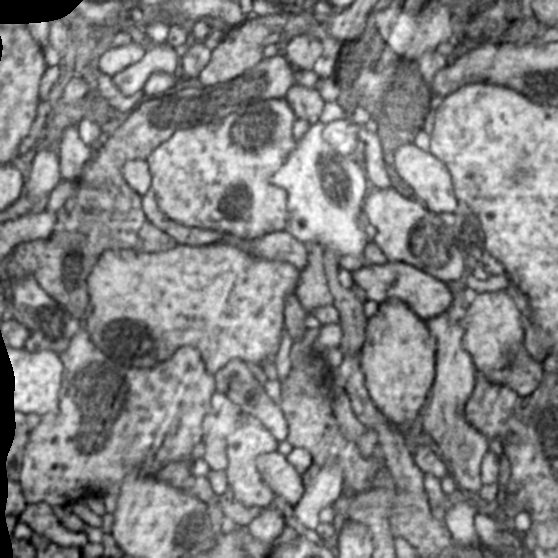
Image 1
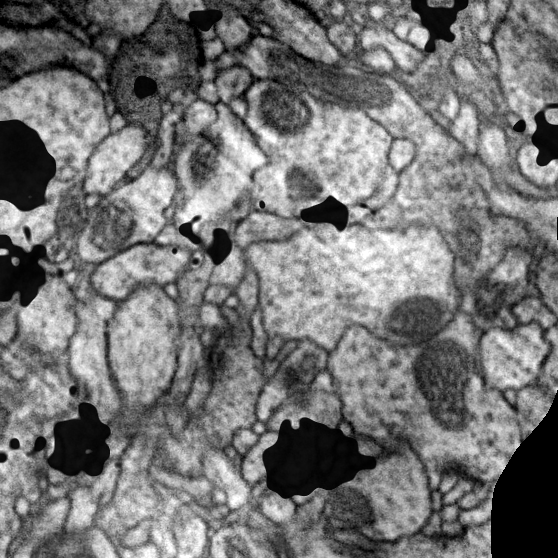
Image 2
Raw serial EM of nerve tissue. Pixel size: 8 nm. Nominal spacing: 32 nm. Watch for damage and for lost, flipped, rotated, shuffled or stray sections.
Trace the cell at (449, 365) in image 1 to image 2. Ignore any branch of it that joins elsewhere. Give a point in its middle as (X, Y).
(89, 357)

